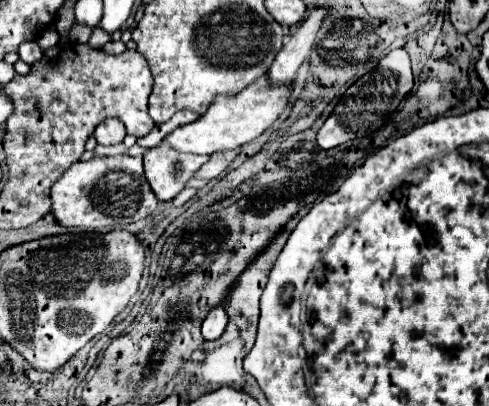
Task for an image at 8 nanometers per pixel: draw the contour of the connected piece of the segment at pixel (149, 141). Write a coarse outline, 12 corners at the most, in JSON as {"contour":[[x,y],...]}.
{"contour":[[166,124],[154,126],[154,130],[138,138],[138,146],[152,148],[160,144],[166,134]]}

